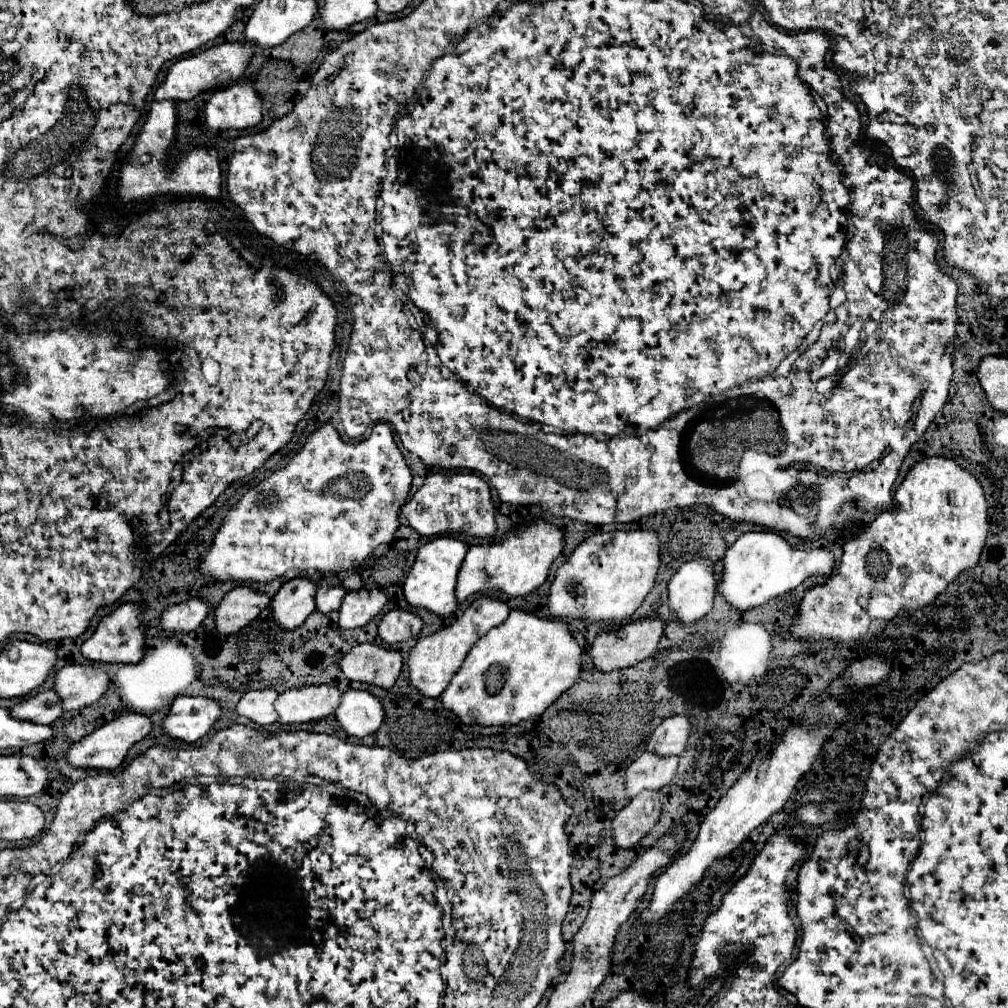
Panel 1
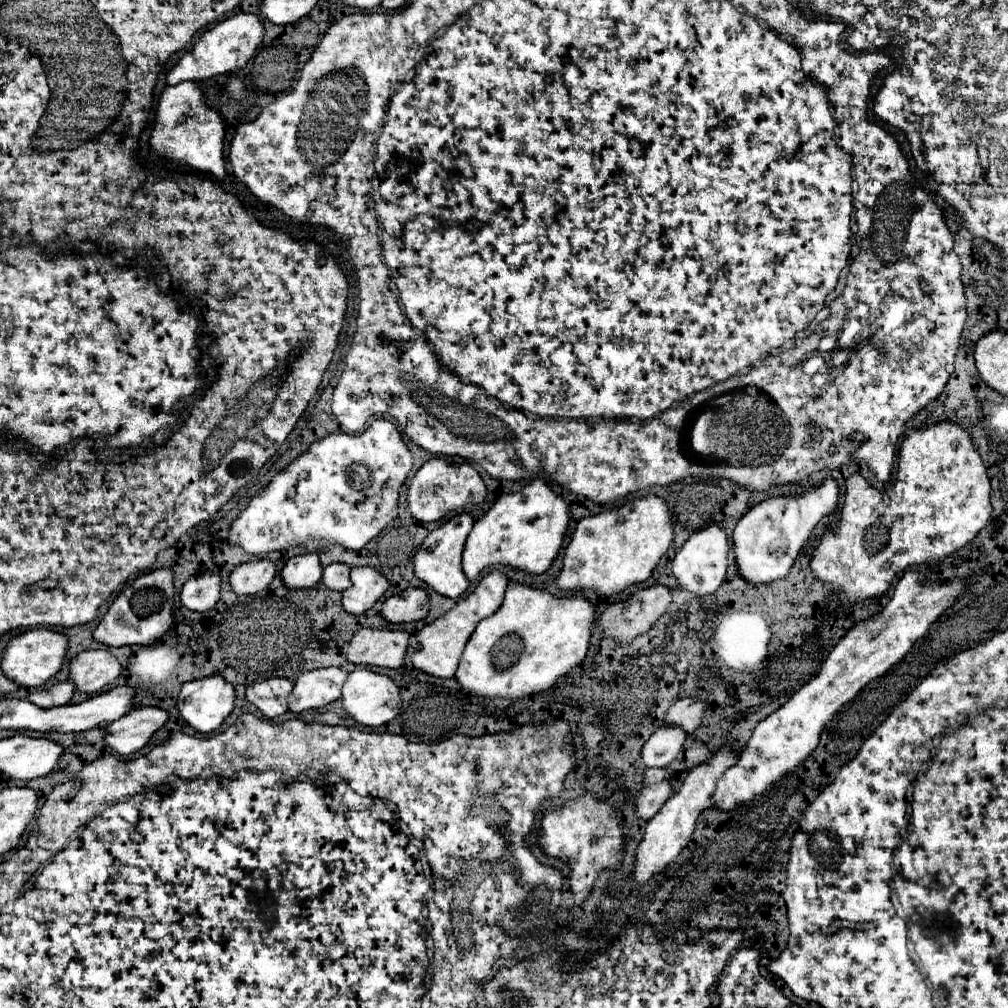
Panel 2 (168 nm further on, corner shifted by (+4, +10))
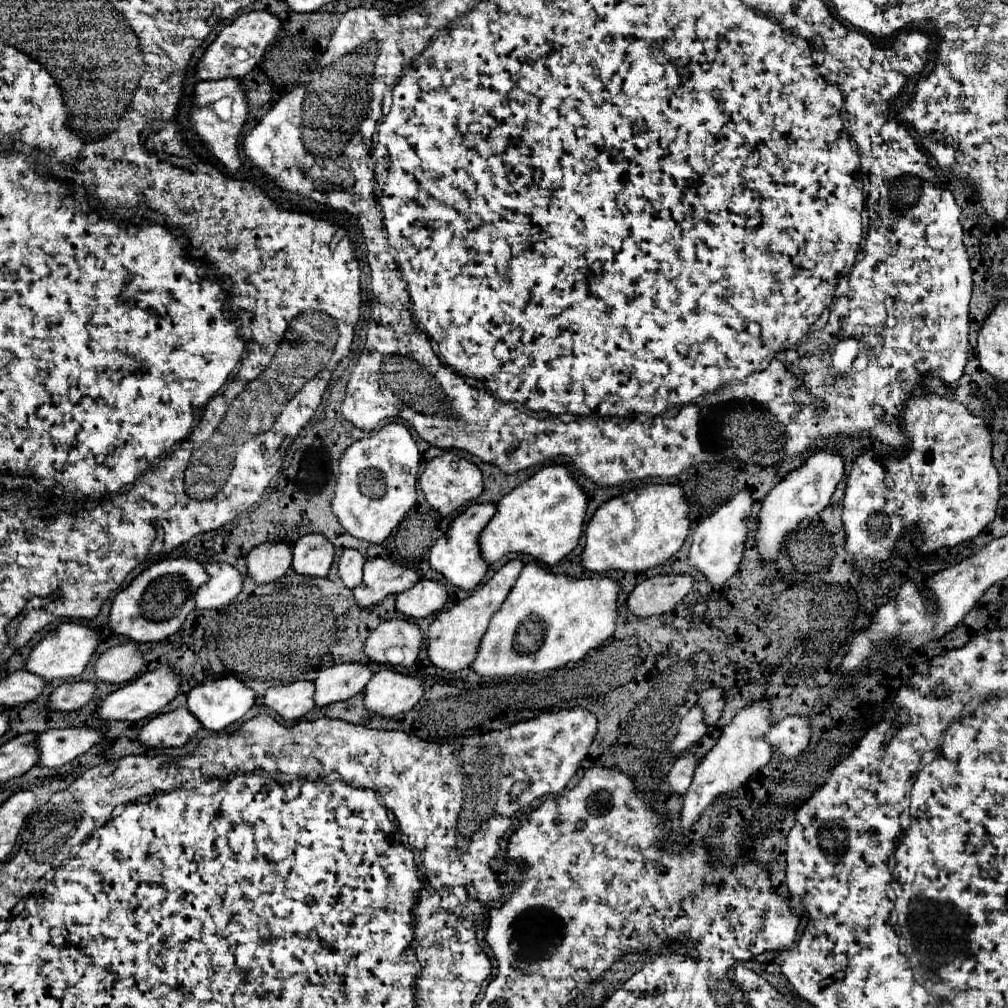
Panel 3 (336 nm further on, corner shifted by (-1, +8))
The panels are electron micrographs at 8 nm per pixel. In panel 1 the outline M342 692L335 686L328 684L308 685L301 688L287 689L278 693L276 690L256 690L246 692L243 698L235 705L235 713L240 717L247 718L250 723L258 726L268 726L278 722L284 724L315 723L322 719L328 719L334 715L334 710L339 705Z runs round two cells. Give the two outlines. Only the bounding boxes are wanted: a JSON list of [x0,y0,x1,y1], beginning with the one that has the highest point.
[[274,684,342,724],[235,690,279,726]]

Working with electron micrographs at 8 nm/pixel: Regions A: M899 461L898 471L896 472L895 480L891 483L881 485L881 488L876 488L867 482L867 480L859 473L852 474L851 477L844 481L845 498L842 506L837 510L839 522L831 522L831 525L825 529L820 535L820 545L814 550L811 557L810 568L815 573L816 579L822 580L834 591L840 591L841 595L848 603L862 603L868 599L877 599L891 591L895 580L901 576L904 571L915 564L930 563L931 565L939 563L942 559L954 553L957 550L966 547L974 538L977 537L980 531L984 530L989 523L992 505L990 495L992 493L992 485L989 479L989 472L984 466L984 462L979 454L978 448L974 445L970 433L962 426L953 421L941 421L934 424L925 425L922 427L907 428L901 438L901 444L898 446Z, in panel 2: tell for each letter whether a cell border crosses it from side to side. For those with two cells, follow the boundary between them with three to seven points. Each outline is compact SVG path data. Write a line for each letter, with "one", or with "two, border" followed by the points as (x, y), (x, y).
A: one

